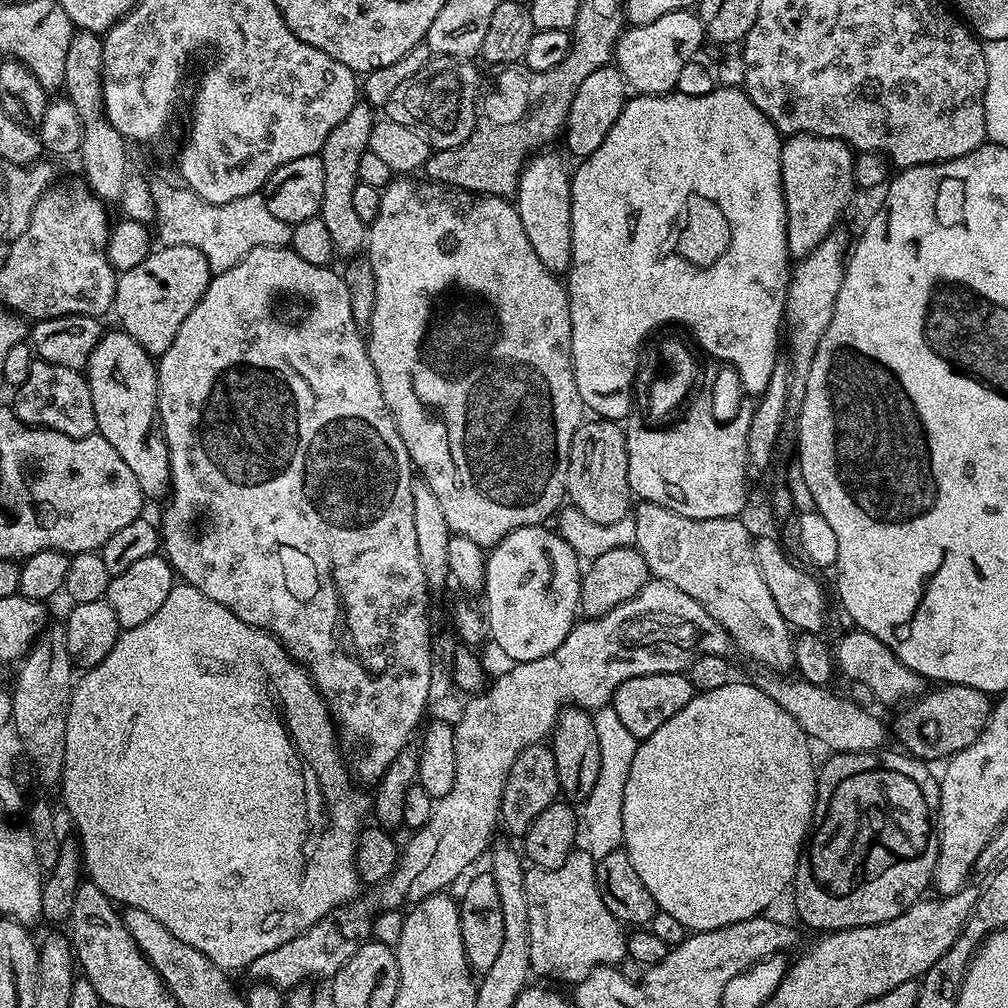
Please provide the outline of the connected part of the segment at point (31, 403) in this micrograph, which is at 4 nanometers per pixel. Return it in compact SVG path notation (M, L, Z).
M36 358L30 366L30 374L26 374L26 382L18 385L15 392L14 411L24 424L49 428L70 438L86 438L96 432L94 398L90 398L90 386L83 371Z

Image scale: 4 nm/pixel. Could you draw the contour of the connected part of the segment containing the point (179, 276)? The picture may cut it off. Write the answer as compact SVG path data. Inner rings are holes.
M194 246L157 247L134 270L116 277L114 313L120 319L119 327L145 348L149 356L158 358L170 350L170 342L174 342L186 314L198 306L213 275L208 269L208 259Z

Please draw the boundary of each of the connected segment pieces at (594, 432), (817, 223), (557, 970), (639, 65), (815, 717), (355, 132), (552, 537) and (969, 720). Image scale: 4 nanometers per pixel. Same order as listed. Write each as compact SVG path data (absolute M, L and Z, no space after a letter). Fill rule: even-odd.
M588 418L581 423L570 442L566 496L592 522L609 525L629 515L633 495L628 473L628 437L617 421Z
M798 134L789 136L780 146L780 169L784 187L784 205L786 206L786 242L789 257L808 256L837 227L844 207L852 200L852 190L857 187L854 176L856 157L853 149L845 140L835 140L829 136Z
M574 850L557 868L529 867L526 878L526 906L530 909L530 962L533 973L548 980L561 980L575 986L585 980L595 968L619 965L626 956L626 932L620 921L606 910L602 894L596 885L596 861L583 850Z
M695 11L662 14L662 18L654 22L625 27L614 49L614 64L624 76L625 85L633 93L663 96L675 89L682 66L697 59L696 51L705 40L704 24Z
M764 674L758 680L758 687L765 692L786 714L790 714L802 726L802 730L813 741L821 740L829 749L829 753L837 752L879 752L885 747L884 739L890 732L884 729L884 724L878 717L872 716L869 710L859 708L849 698L839 700L827 687L811 684L796 678L784 680L780 674Z
M357 102L350 114L346 114L346 118L342 118L342 122L338 122L334 130L330 130L330 138L326 138L318 154L322 162L322 206L318 218L330 233L330 242L334 242L336 256L340 258L359 256L366 248L369 225L364 224L354 211L354 186L360 184L358 161L362 159L362 154L368 152L373 123L372 105Z
M537 526L534 528L519 528L510 534L506 534L506 538L502 538L495 548L487 553L488 561L486 562L486 582L484 583L484 591L482 599L484 599L483 607L486 609L486 632L506 655L509 661L525 664L526 662L534 662L538 658L546 658L550 654L554 654L554 650L558 650L558 646L562 646L562 642L566 638L566 634L570 634L572 625L577 623L578 609L580 606L580 578L582 575L582 560L576 555L576 552L560 537L559 531L548 529L548 526Z
M946 684L933 688L936 688L933 692L925 691L904 706L909 708L899 709L901 712L896 716L896 732L894 728L894 736L904 743L903 751L921 762L933 762L939 756L951 758L966 750L966 746L976 741L988 724L994 707L989 693L970 686Z

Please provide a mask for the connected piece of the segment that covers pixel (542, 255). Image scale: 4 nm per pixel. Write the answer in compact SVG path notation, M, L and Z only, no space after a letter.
M548 150L533 155L520 172L514 203L518 218L522 218L526 238L530 238L530 246L534 246L534 254L538 254L542 266L557 274L567 273L572 264L572 181L569 169L564 169L563 162L551 156Z

